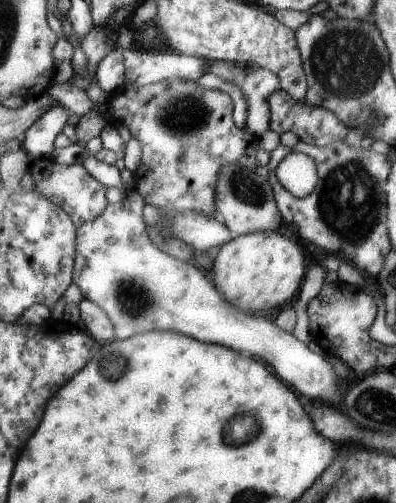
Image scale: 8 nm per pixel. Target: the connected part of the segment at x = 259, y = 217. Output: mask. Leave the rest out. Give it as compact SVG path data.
M227 164L218 176L215 212L228 230L237 235L249 232L275 231L284 219L277 210L271 182L243 164Z

